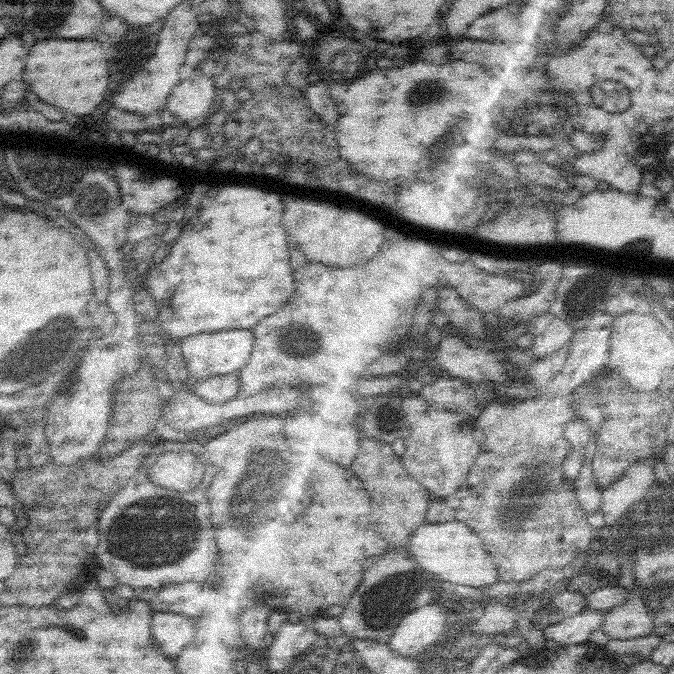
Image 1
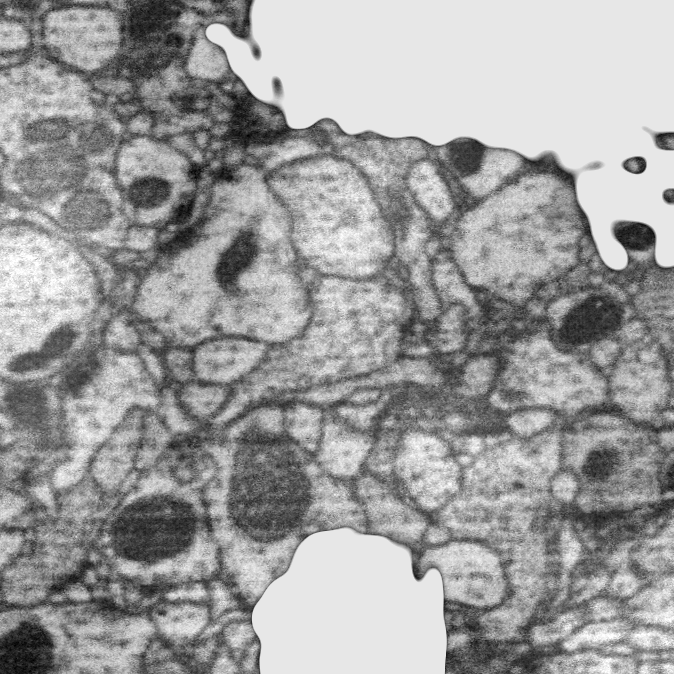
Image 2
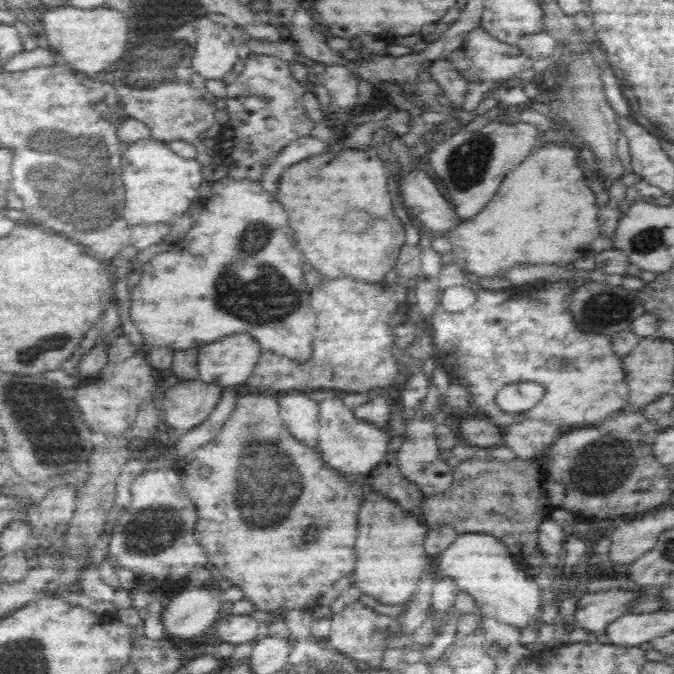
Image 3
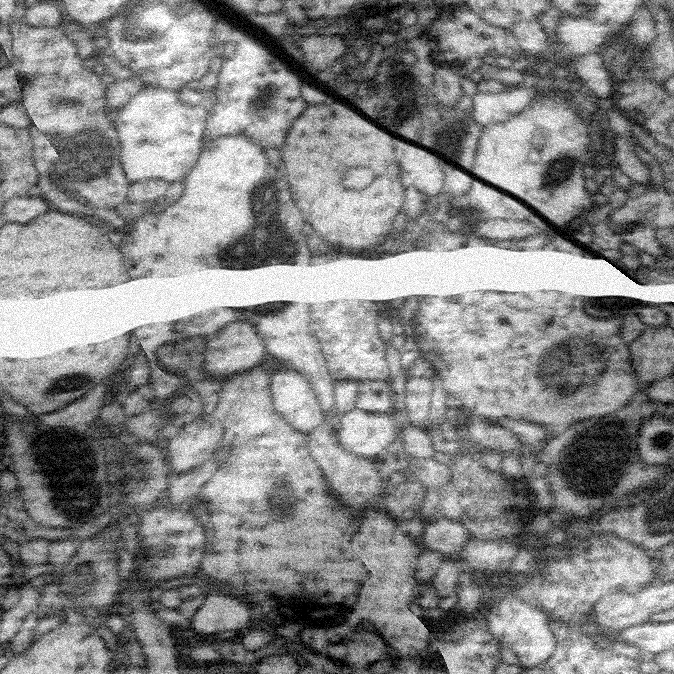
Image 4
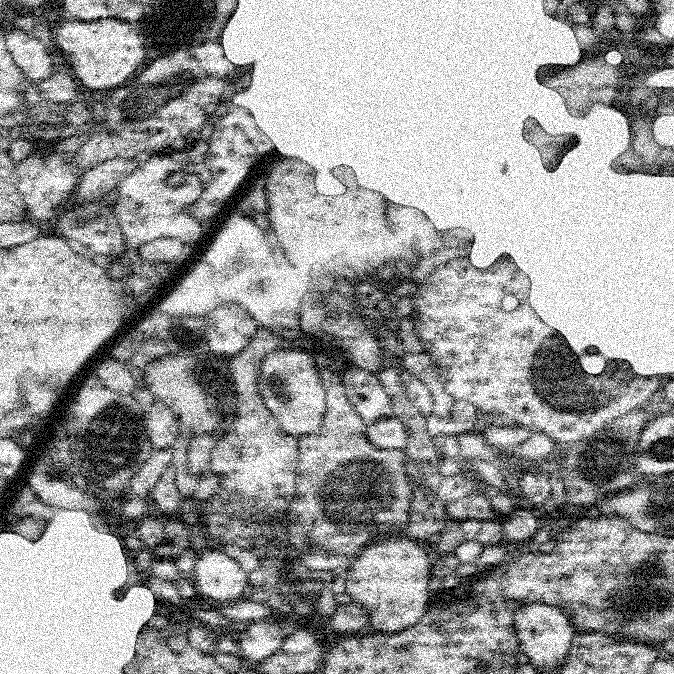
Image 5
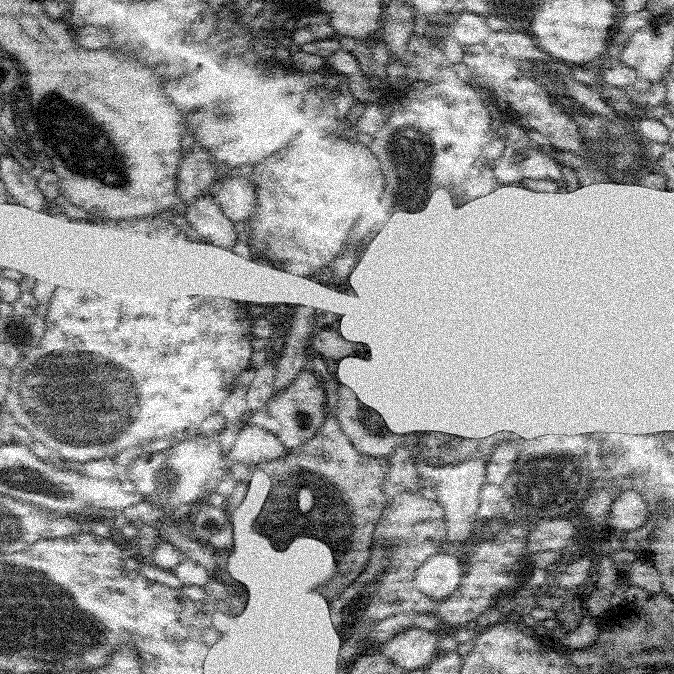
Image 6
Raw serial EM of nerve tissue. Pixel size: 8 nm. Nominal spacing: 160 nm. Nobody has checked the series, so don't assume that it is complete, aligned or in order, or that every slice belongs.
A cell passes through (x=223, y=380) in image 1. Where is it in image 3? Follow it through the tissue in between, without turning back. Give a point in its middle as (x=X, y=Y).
(x=186, y=405)

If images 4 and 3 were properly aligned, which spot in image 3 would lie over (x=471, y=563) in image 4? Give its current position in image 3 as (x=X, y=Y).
(x=477, y=560)

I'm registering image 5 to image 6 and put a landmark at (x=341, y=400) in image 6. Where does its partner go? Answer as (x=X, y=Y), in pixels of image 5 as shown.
(x=320, y=380)

